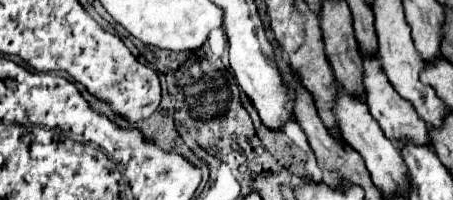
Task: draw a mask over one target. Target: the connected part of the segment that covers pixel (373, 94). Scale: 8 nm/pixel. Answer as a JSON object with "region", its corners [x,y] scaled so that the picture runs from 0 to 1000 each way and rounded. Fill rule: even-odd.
{"region":[[[801,290],[801,340],[806,340],[806,390],[801,390],[801,420],[806,420],[806,500],[810,500],[810,530],[815,530],[815,560],[819,580],[837,610],[841,650],[850,660],[850,680],[868,710],[876,710],[881,740],[898,730],[898,720],[925,720],[925,730],[951,730],[951,700],[947,700],[947,640],[943,620],[921,580],[921,560],[912,550],[912,530],[885,490],[872,440],[859,420],[859,400],[850,390],[845,350],[841,350],[841,310],[837,290]]]}

